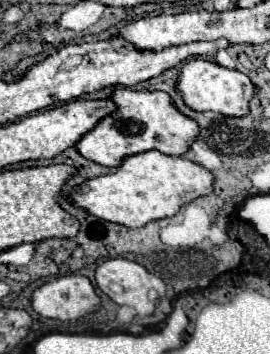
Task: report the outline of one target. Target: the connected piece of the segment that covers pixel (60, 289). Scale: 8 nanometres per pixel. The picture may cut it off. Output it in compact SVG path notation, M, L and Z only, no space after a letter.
M84 275L56 277L32 293L32 309L48 319L74 321L100 305L92 283Z

